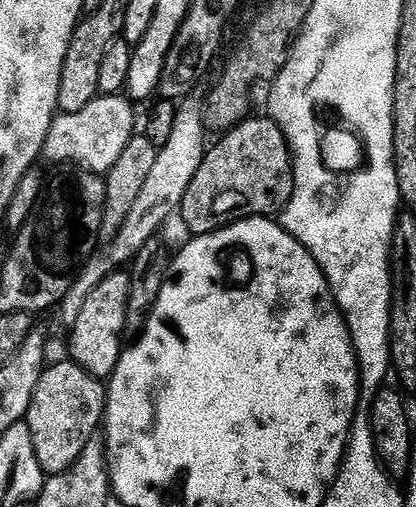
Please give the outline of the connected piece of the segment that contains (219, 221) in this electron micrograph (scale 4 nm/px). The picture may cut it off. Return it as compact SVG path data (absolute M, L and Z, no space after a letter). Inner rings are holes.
M252 115L241 122L235 129L222 134L215 146L208 148L203 154L201 167L197 167L197 175L193 175L193 183L189 183L189 191L185 191L181 206L181 217L187 224L188 234L200 237L230 225L233 221L244 221L247 217L270 217L282 214L283 208L295 190L295 167L291 163L291 148L287 145L281 127L270 116Z

